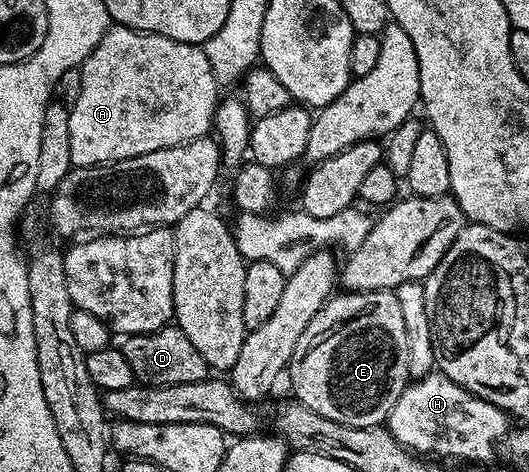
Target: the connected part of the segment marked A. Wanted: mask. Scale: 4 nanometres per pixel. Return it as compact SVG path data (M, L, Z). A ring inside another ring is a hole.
M112 26L104 34L104 38L100 38L96 50L92 50L92 54L88 54L88 58L83 62L81 70L83 86L81 87L80 98L77 98L74 103L69 105L70 117L68 118L71 162L75 168L95 168L97 164L115 164L117 160L136 158L140 154L152 154L152 150L164 150L172 146L187 144L188 141L205 136L211 131L214 123L214 110L217 108L220 99L220 89L216 78L212 74L212 66L208 66L208 58L199 45L176 42L172 38L161 36L155 32L137 32L131 28Z

